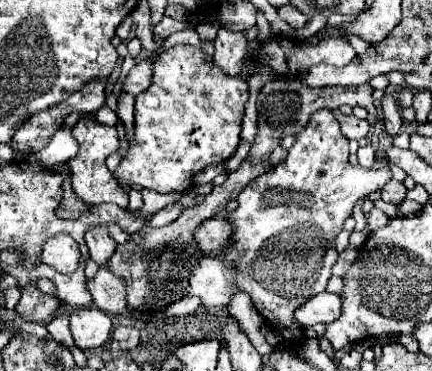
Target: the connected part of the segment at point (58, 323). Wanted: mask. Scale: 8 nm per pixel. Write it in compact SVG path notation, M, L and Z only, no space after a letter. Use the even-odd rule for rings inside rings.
M65 314L55 316L51 322L47 322L47 330L49 330L49 334L51 334L59 344L63 344L65 348L69 348L73 354L79 352L77 346L73 346L73 336L71 336L71 332L69 332L69 318L67 318Z

